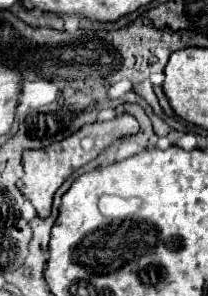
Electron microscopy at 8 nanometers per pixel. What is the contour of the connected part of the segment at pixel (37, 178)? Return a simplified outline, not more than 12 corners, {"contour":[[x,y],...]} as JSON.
{"contour":[[120,114],[22,154],[18,190],[40,218],[62,182],[106,146],[138,132]]}

